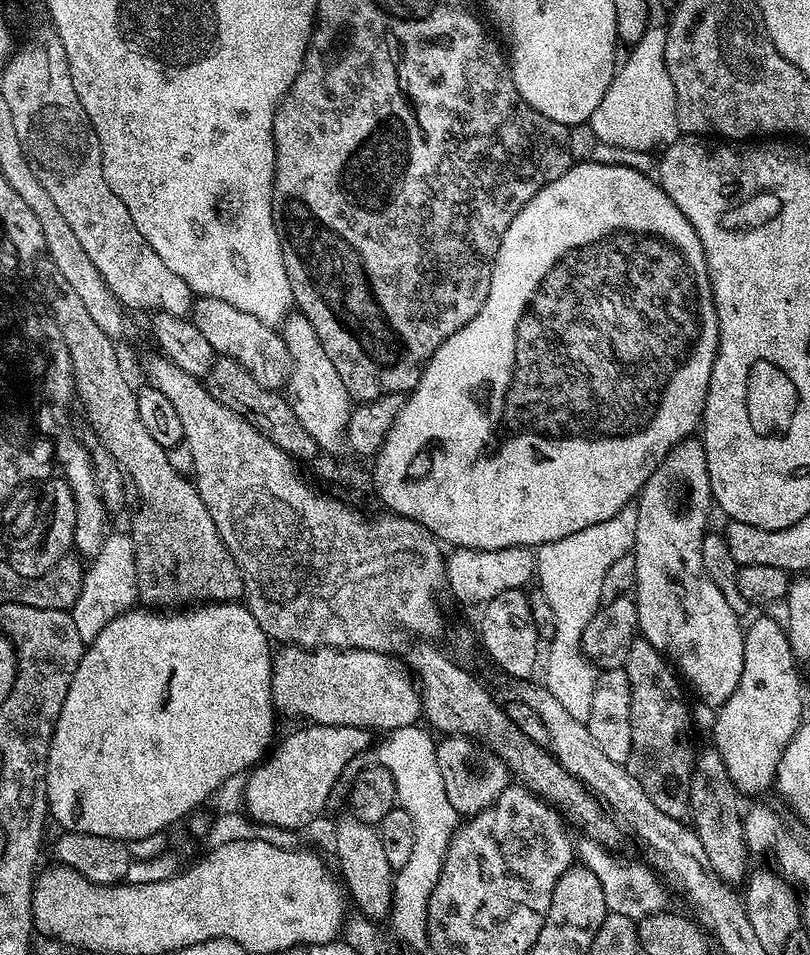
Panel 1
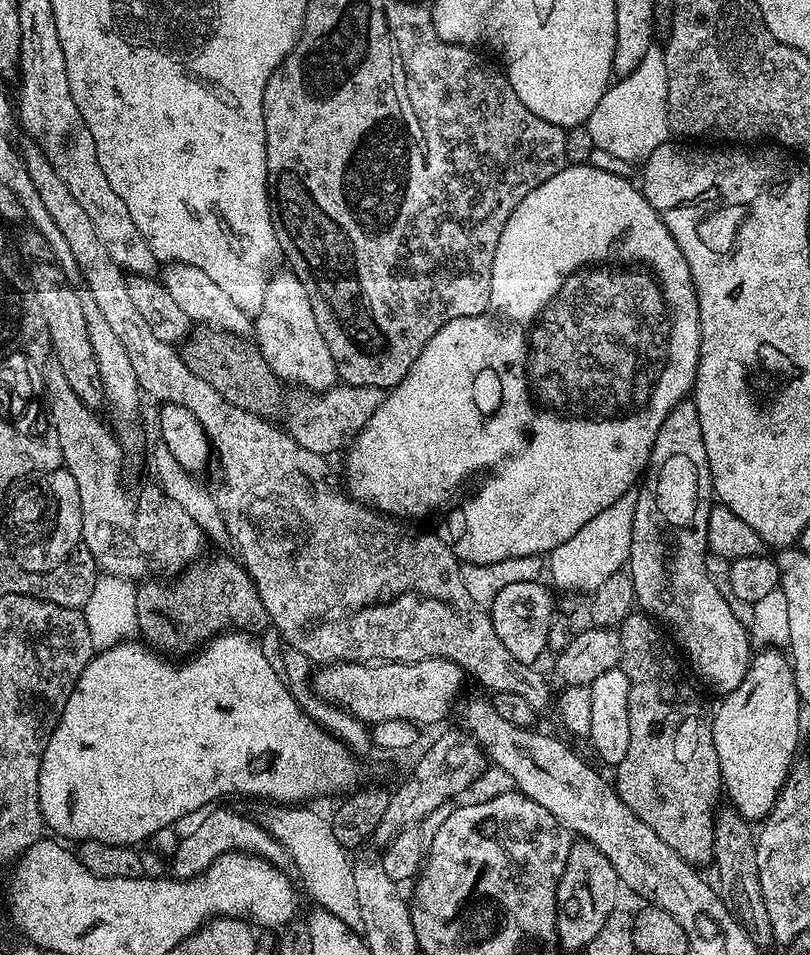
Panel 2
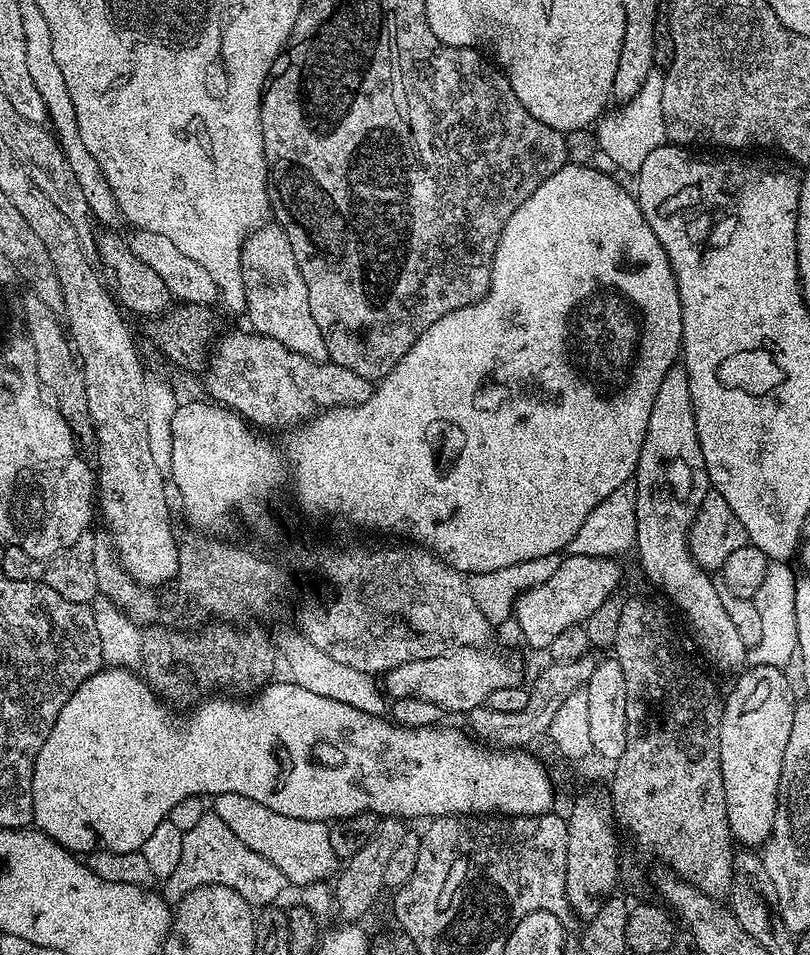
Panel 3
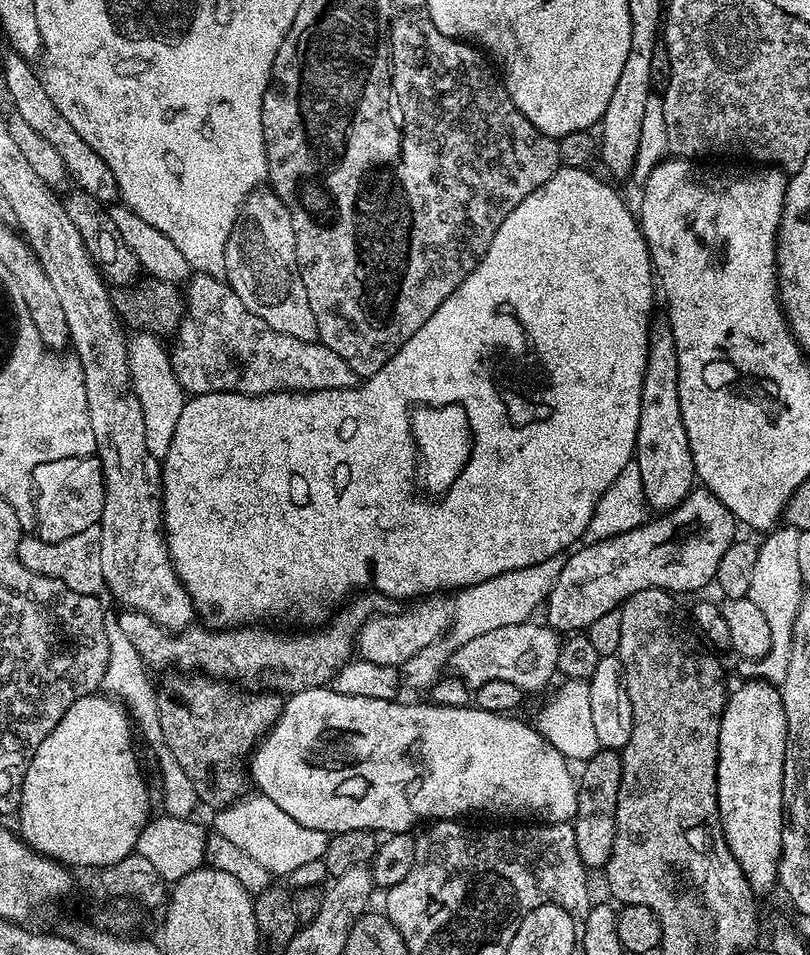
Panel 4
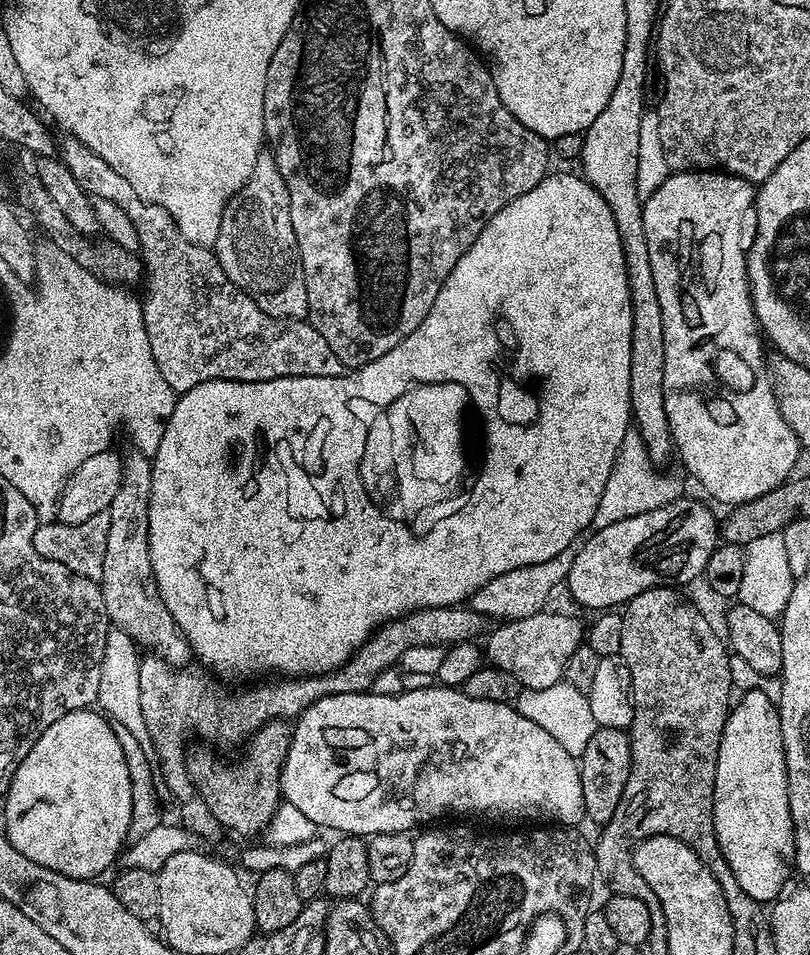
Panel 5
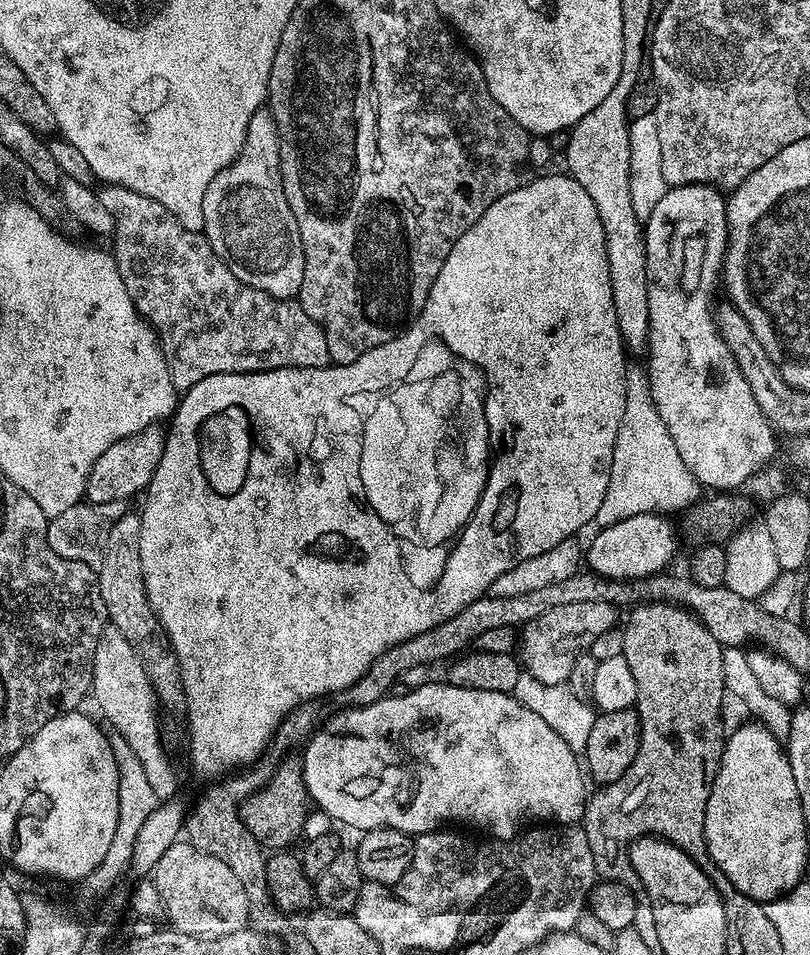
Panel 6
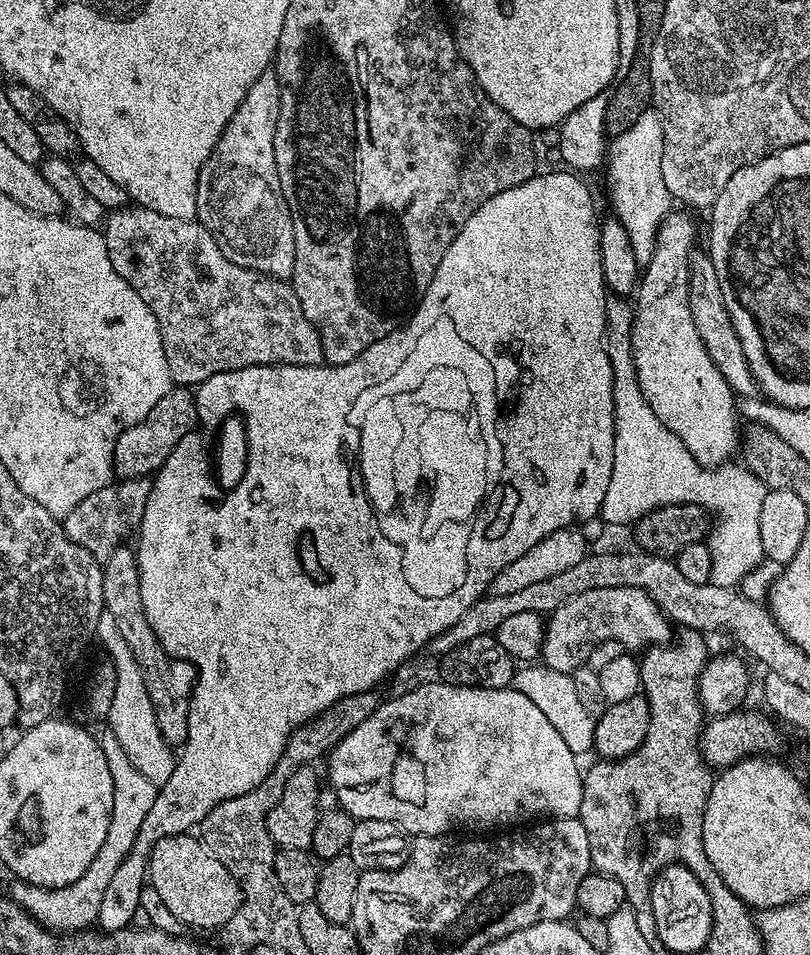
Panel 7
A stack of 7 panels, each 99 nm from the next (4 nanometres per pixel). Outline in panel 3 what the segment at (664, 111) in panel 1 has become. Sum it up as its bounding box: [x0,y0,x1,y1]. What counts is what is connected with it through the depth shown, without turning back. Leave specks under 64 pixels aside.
[595,70,666,174]

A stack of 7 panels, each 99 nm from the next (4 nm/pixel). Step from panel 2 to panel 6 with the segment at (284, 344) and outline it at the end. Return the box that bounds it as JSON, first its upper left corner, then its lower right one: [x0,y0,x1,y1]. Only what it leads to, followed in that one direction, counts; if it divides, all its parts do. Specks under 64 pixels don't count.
[202,110,304,300]

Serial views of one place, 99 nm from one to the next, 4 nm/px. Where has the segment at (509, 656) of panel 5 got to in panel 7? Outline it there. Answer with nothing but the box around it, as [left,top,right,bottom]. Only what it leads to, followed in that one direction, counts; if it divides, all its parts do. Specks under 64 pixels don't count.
[542,586,674,673]

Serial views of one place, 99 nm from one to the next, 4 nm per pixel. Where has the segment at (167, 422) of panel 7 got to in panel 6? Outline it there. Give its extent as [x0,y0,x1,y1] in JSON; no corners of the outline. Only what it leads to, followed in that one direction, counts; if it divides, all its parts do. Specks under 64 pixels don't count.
[84,426,165,504]

